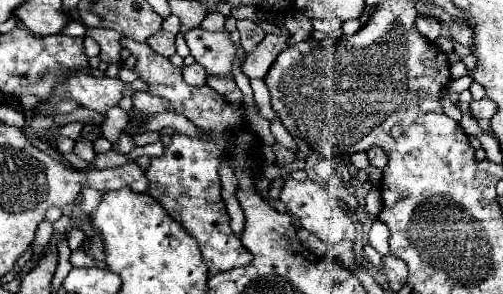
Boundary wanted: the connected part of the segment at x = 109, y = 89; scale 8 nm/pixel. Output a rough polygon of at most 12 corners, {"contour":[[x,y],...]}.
{"contour":[[93,75],[69,77],[55,89],[87,109],[107,111],[123,97],[125,83]]}

